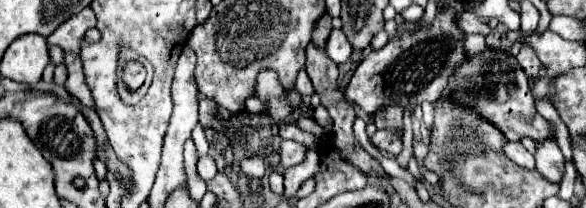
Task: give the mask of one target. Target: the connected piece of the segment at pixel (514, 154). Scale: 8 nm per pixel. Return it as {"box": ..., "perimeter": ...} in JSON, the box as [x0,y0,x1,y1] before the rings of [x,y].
{"box":[504,142,534,170],"perimeter":[[[508,142],[508,144],[504,146],[504,152],[506,152],[506,156],[508,156],[512,162],[516,162],[518,166],[522,166],[522,168],[526,168],[526,170],[534,170],[534,156],[532,156],[520,142]]]}

